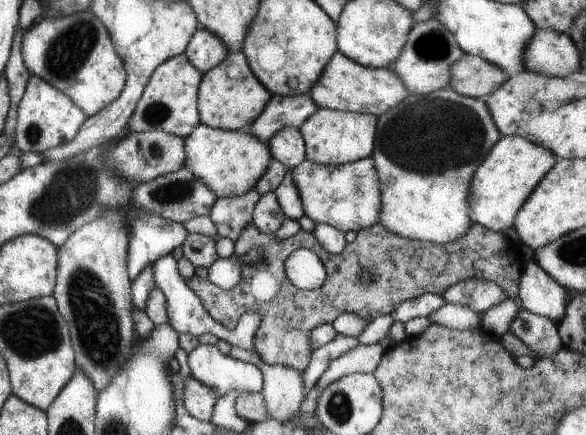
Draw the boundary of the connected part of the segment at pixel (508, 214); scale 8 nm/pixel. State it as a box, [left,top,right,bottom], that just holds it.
[468,136,557,232]

